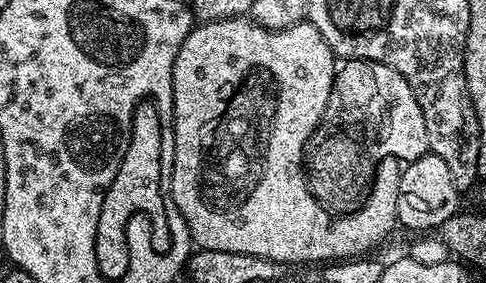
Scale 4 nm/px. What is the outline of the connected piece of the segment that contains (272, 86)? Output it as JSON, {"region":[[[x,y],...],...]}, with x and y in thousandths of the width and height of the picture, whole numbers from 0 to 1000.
{"region":[[[498,57],[494,64],[461,64],[459,71],[442,71],[440,78],[416,78],[399,88],[391,106],[389,124],[377,141],[377,155],[368,170],[368,184],[360,198],[360,226],[356,230],[356,541],[352,548],[352,636],[346,643],[348,696],[360,707],[360,735],[368,735],[368,749],[381,781],[381,802],[389,809],[389,837],[399,873],[416,883],[432,883],[434,890],[500,890],[508,905],[541,905],[549,919],[574,919],[576,926],[593,926],[609,933],[609,926],[660,926],[667,929],[675,919],[708,919],[720,905],[741,901],[757,869],[767,869],[774,855],[784,855],[800,823],[807,820],[809,799],[819,795],[817,781],[817,724],[821,721],[821,636],[825,633],[825,608],[829,597],[827,576],[817,569],[813,551],[796,551],[776,587],[776,611],[770,615],[765,647],[755,675],[751,717],[728,739],[724,749],[708,763],[687,763],[679,746],[671,742],[652,696],[636,675],[636,650],[632,618],[623,597],[623,548],[628,537],[628,509],[632,498],[632,445],[628,459],[628,332],[660,332],[658,339],[677,339],[685,332],[685,269],[689,258],[689,194],[683,170],[673,155],[673,141],[665,141],[665,127],[656,113],[656,99],[648,99],[636,81],[634,71],[607,85],[599,99],[582,99],[580,106],[551,106],[539,92],[531,92],[527,78],[514,71],[510,60]]]}

